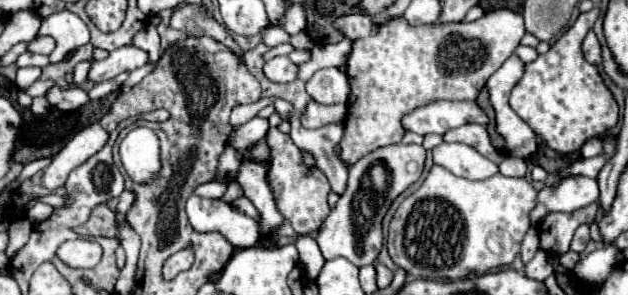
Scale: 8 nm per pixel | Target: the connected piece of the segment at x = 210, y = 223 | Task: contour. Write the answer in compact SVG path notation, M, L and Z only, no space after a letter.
M191 195L187 199L187 217L195 231L217 231L235 249L253 247L259 239L259 225L255 219L239 213L221 199L203 199Z

